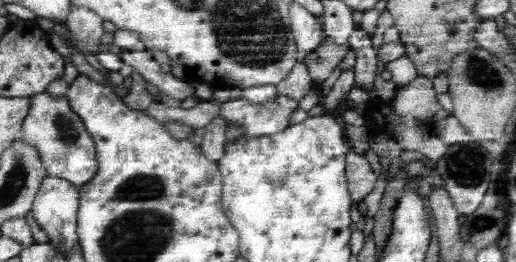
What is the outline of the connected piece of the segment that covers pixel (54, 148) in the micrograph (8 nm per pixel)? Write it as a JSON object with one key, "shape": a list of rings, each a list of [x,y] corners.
{"shape":[[[45,90],[27,97],[31,98],[31,105],[21,122],[21,139],[40,154],[46,176],[67,180],[77,188],[85,185],[98,168],[95,143],[82,118],[71,110],[68,96],[51,96]]]}

